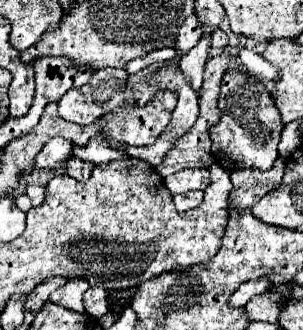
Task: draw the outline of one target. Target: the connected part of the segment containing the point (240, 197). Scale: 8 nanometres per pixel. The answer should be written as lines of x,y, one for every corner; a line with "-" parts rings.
279,157
269,171
259,169
239,169
231,173
233,191
229,195
229,207
237,209
251,209
261,197
281,185
285,173
285,159

